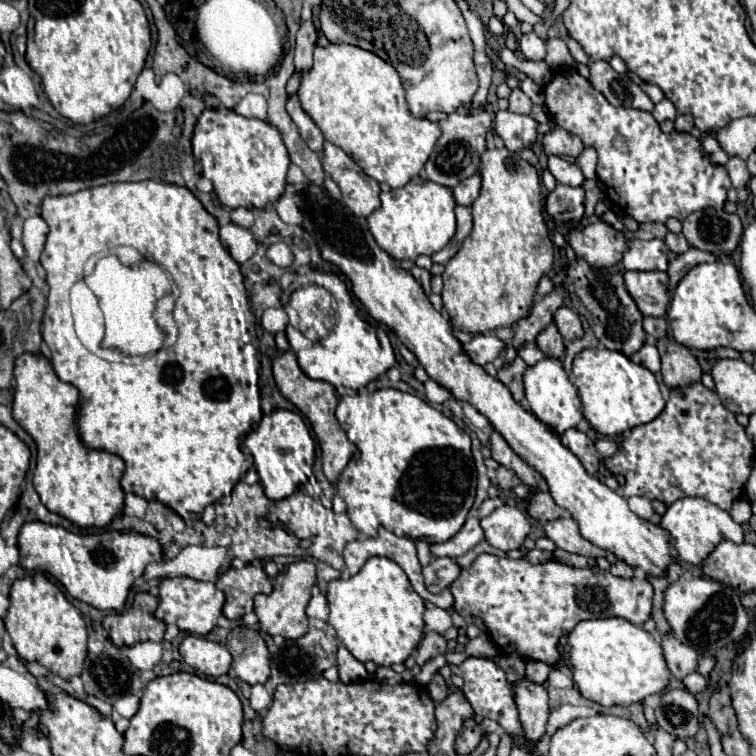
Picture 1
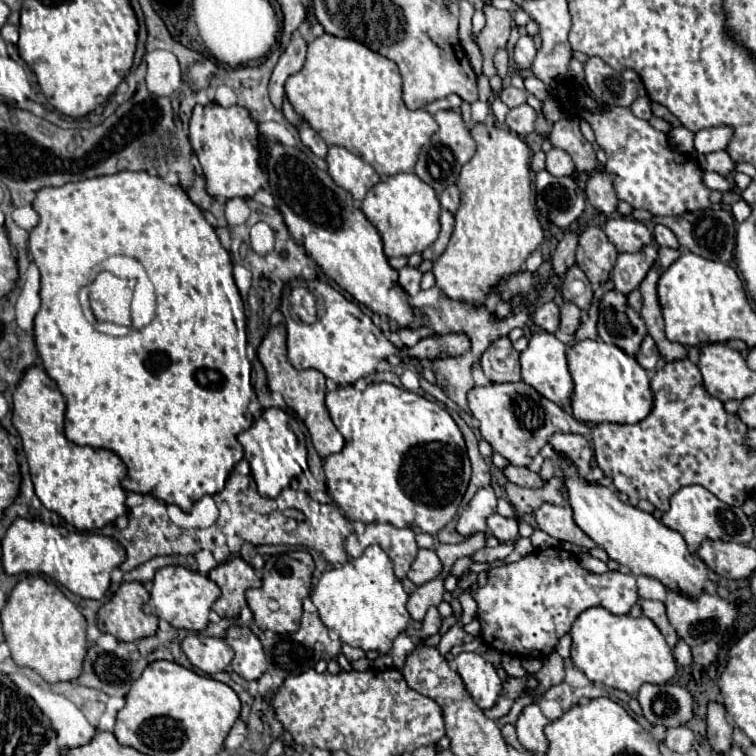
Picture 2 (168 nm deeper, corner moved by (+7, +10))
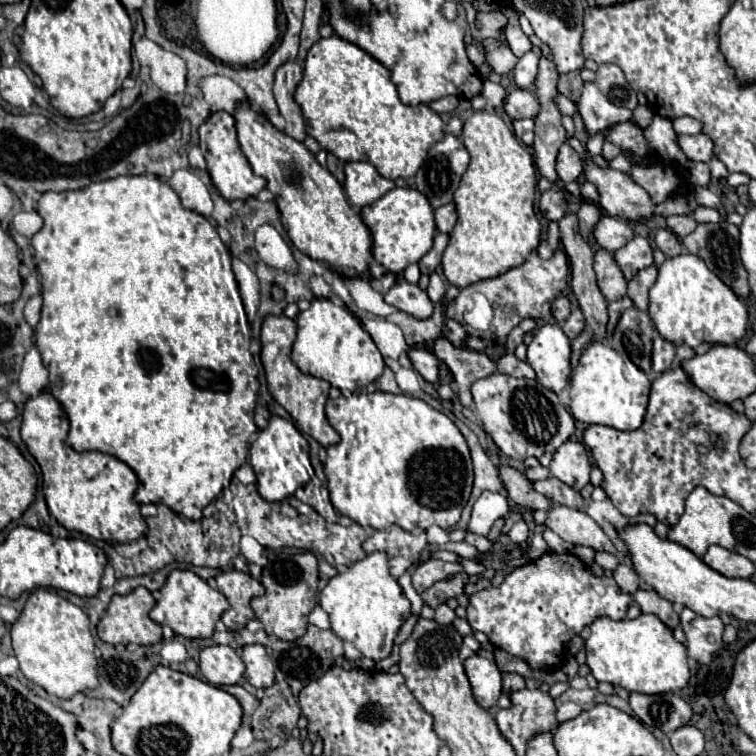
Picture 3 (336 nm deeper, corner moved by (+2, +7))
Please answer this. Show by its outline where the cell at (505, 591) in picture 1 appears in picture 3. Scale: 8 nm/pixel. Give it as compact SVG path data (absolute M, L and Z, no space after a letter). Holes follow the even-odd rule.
M545 553L515 569L499 587L477 591L469 597L467 621L473 631L483 631L489 641L523 659L531 669L561 667L567 645L599 617L623 619L631 595L623 593L615 579L595 577L579 557L571 553Z

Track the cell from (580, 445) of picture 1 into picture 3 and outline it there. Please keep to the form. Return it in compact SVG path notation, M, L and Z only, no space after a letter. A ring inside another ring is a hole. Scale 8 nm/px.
M565 441L553 455L553 461L549 463L551 477L571 485L573 489L581 491L589 483L589 471L591 471L591 457L583 443Z

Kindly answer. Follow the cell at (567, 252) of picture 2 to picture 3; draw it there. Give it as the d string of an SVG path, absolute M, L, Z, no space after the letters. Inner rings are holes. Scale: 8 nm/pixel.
M581 203L581 209L579 209L579 229L581 229L581 235L583 239L589 237L589 233L593 231L593 225L599 221L601 217L601 211L593 205L593 203Z

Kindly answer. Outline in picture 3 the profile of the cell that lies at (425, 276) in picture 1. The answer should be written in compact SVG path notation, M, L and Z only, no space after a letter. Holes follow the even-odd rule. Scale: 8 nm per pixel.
M403 279L387 291L385 303L393 305L395 309L399 309L415 319L429 319L433 315L433 303L429 301L427 293L421 291L417 285L411 285Z

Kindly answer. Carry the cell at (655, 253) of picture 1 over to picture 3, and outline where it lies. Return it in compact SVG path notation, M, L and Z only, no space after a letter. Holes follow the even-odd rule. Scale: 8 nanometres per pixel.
M603 215L593 229L593 237L595 237L597 245L609 253L621 249L633 235L635 235L635 231L631 229L629 223L625 223L621 219L613 219L609 215Z

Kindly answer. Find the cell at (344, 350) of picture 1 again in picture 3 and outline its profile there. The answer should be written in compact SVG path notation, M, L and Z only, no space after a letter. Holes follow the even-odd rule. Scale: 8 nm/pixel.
M313 299L311 307L297 315L297 327L299 329L291 359L303 373L325 379L331 383L331 387L337 387L341 391L363 389L365 385L381 377L385 363L373 339L351 313L337 307L331 299Z

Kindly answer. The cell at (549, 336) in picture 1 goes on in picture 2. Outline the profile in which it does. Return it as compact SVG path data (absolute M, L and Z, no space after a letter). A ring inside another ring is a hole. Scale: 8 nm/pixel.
M546 302L544 306L540 306L540 308L534 312L532 322L534 322L540 330L556 332L556 330L558 330L558 324L560 324L560 310L558 310L556 302Z

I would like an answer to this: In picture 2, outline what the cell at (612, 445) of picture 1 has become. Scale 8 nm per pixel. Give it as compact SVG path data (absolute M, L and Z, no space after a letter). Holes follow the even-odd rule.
M506 382L492 384L488 388L472 388L468 392L468 404L472 416L480 422L482 438L494 448L494 452L502 454L512 466L528 466L532 458L540 452L544 442L558 432L574 432L582 436L590 436L590 428L584 422L578 422L570 414L566 414L554 402L542 398L532 386L524 382Z

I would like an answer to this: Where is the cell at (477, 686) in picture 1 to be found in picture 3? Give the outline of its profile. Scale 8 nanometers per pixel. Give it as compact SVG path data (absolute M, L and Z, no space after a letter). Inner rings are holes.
M471 655L465 659L465 673L467 671L475 701L483 709L493 707L501 695L501 671L497 665L481 655Z

